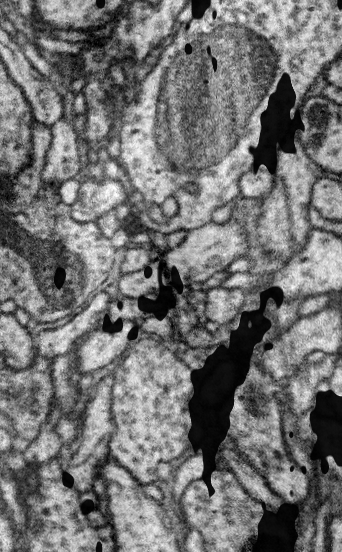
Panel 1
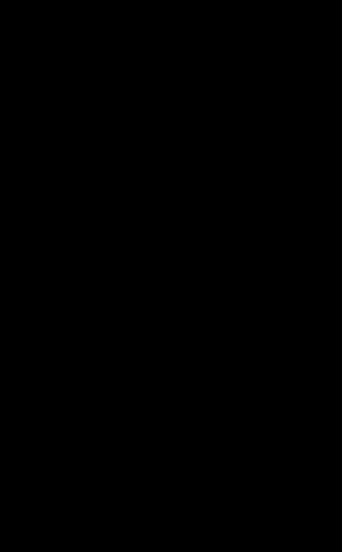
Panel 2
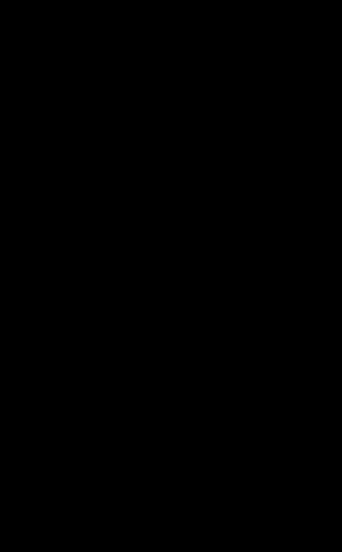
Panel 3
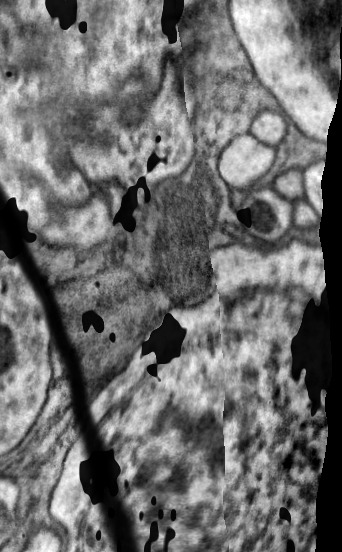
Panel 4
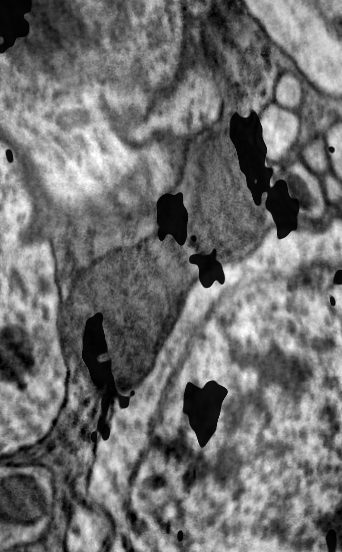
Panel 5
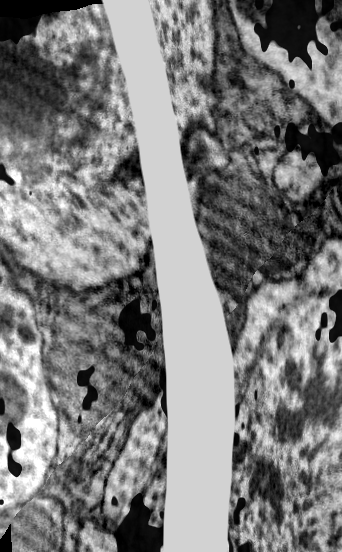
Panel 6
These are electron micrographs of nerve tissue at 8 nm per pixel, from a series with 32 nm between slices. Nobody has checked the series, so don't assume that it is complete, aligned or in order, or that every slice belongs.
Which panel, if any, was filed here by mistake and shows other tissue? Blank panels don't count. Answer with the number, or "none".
1

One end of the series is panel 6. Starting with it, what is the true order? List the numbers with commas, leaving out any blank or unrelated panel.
6, 5, 4

